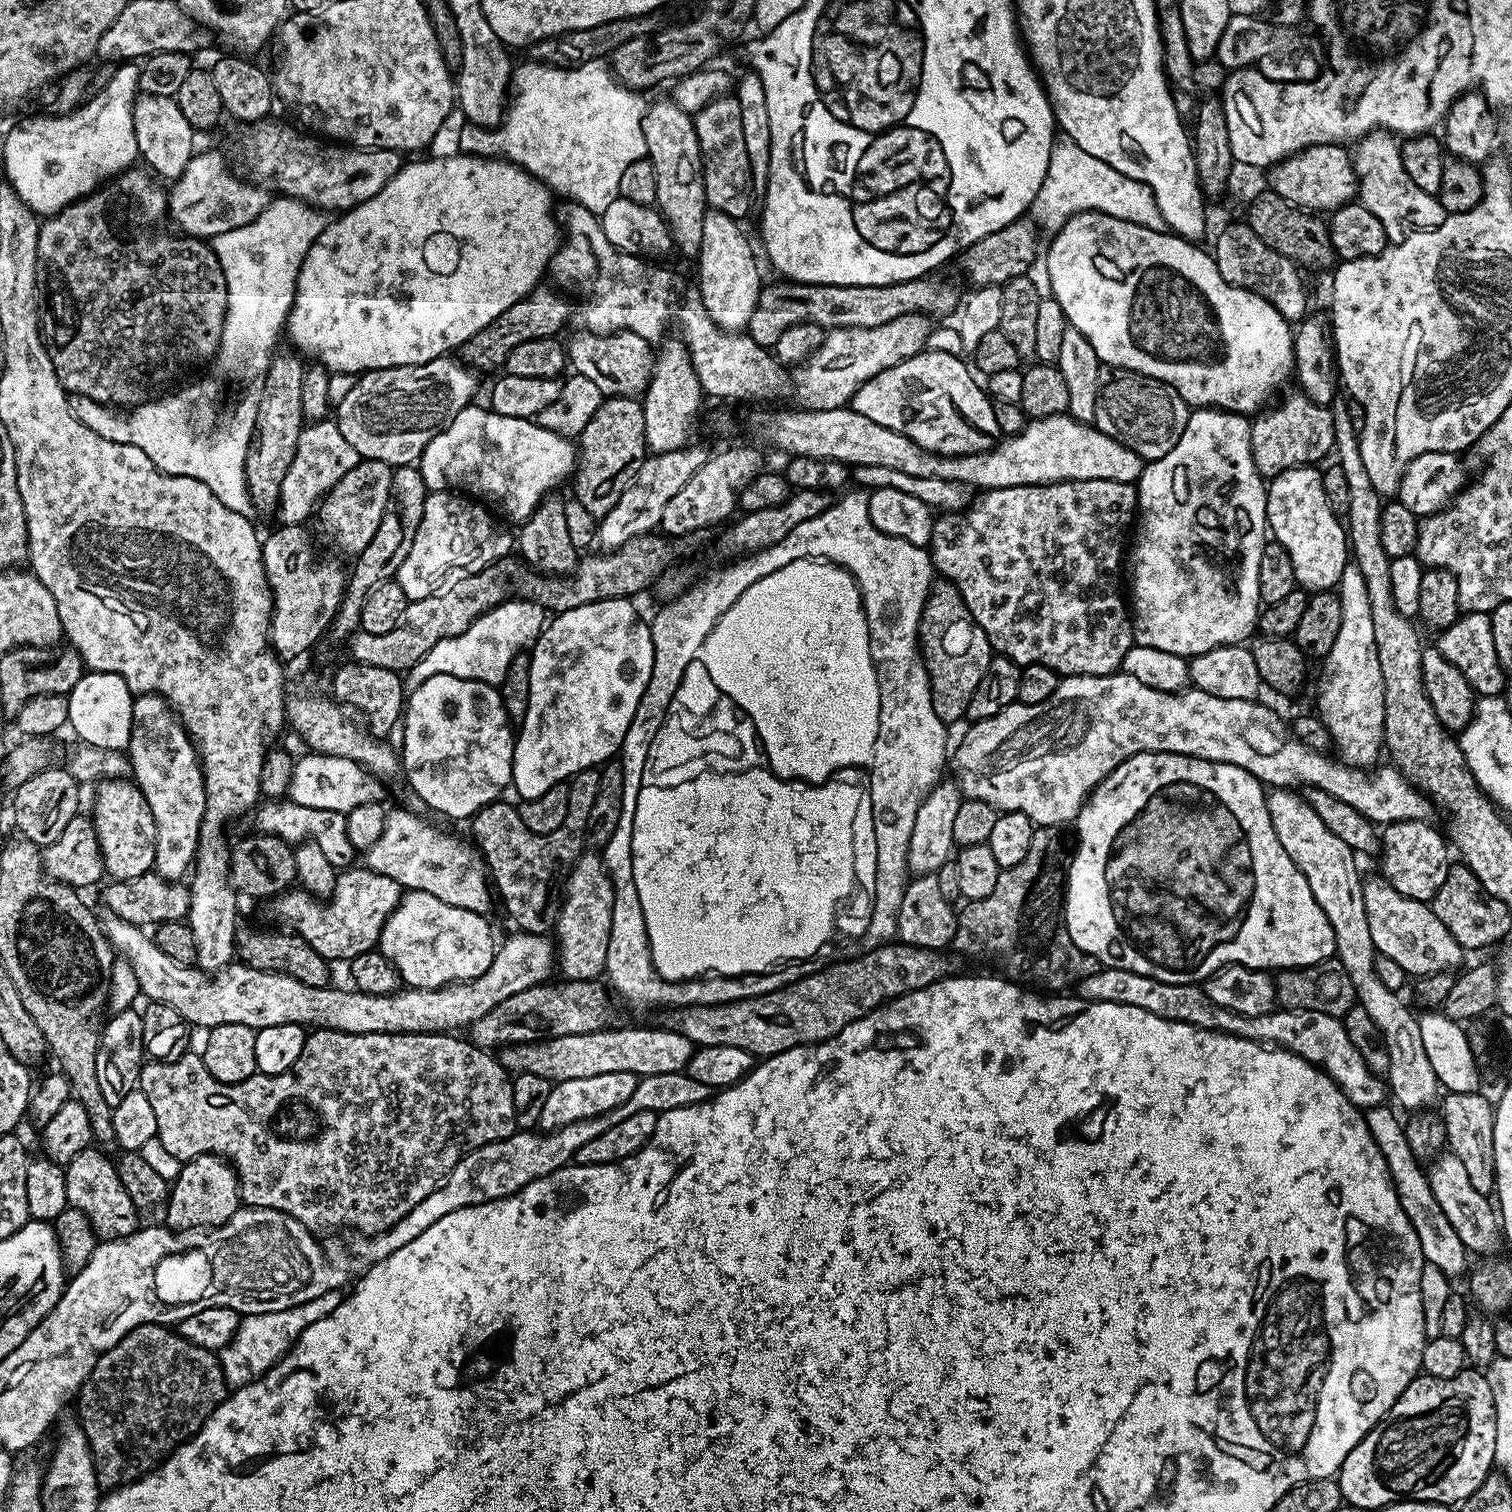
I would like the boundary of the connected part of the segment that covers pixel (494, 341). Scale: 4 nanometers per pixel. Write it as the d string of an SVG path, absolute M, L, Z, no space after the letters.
M538 286L526 298L514 302L506 314L498 314L490 326L478 330L478 334L471 336L465 344L461 344L458 349L458 356L469 369L477 373L492 372L503 369L506 358L510 358L510 350L518 346L521 342L530 342L530 338L550 338L559 337L560 331L568 324L568 319L573 319L574 308L568 305L568 300L563 291L555 287Z

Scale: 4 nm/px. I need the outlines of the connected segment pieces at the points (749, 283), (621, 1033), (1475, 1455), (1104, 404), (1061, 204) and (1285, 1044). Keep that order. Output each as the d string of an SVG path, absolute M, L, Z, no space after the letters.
M709 212L702 222L702 246L700 263L700 300L706 306L712 321L725 330L744 330L750 322L750 314L762 287L760 268L756 256L744 237L741 225L721 212Z
M616 1028L590 1034L554 1036L547 1042L509 1044L501 1047L498 1059L513 1073L529 1072L553 1082L570 1078L594 1078L594 1074L632 1072L638 1078L656 1074L674 1074L687 1069L694 1045L690 1038L669 1028Z
M1465 1370L1454 1374L1454 1378L1434 1378L1433 1376L1419 1375L1402 1390L1398 1402L1389 1410L1384 1419L1379 1420L1354 1450L1346 1454L1346 1462L1342 1462L1338 1473L1338 1483L1340 1486L1340 1495L1345 1505L1353 1504L1356 1508L1376 1508L1382 1510L1388 1504L1398 1504L1402 1500L1425 1500L1427 1504L1446 1504L1449 1506L1459 1505L1468 1500L1486 1482L1488 1476L1493 1475L1494 1465L1496 1464L1496 1415L1494 1414L1494 1394L1488 1381L1487 1375L1480 1370Z
M1104 366L1100 369L1094 426L1102 434L1134 450L1145 462L1162 458L1174 450L1178 438L1182 438L1182 430L1186 430L1189 411L1190 405L1180 397L1178 390L1158 378L1125 368Z
M1060 138L1052 145L1050 166L1046 166L1046 178L1042 178L1038 194L1034 194L1030 219L1041 233L1055 234L1069 218L1077 216L1079 212L1110 214L1114 218L1122 218L1126 222L1159 232L1166 228L1158 210L1158 202L1148 187L1134 178L1126 178L1126 174L1118 174L1118 170L1102 162L1102 158L1086 154L1086 150L1079 148L1073 140Z
M1101 967L1099 972L1080 981L1078 996L1089 1002L1118 1002L1122 1006L1138 1006L1138 1010L1150 1010L1150 1014L1158 1014L1158 1018L1186 1022L1199 1028L1214 1028L1218 1032L1253 1040L1256 1044L1275 1046L1298 1054L1315 1068L1321 1068L1344 1091L1346 1098L1350 1098L1350 1102L1361 1110L1381 1107L1390 1096L1385 1077L1376 1076L1374 1070L1370 1070L1370 1066L1366 1066L1362 1060L1362 1054L1358 1054L1358 1046L1350 1042L1343 1019L1322 1014L1322 1010L1281 1007L1266 1014L1243 1016L1232 1008L1223 1008L1210 1002L1199 983L1158 982L1158 978L1146 978L1146 974L1106 967Z

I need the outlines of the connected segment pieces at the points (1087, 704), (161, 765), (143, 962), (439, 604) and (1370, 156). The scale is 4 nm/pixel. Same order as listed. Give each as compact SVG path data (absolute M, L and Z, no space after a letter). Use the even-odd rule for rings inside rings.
M1123 670L1109 672L1107 674L1095 674L1096 676L1076 676L1077 674L1068 674L1061 679L1058 690L1054 690L1054 694L1046 702L1038 702L1037 704L1022 704L1014 703L1006 706L1006 710L1002 710L998 714L994 714L994 718L986 718L985 720L977 720L971 725L972 729L965 734L960 740L960 745L955 745L954 751L950 756L950 764L956 767L954 779L960 785L961 793L967 799L981 800L986 802L990 807L999 810L1000 812L1021 812L1026 814L1026 818L1030 818L1032 823L1037 826L1065 826L1071 825L1079 814L1081 808L1084 807L1088 793L1092 792L1100 785L1101 782L1111 774L1118 766L1122 766L1122 762L1126 762L1134 754L1142 754L1143 752L1173 752L1174 754L1182 754L1183 756L1197 756L1203 760L1210 762L1226 762L1238 766L1242 770L1249 772L1254 779L1260 781L1265 786L1271 786L1273 789L1287 788L1295 789L1295 784L1304 784L1305 789L1317 788L1318 790L1326 790L1328 794L1334 794L1334 798L1338 798L1342 802L1346 802L1346 806L1354 806L1354 810L1358 810L1366 819L1371 820L1377 826L1387 826L1389 824L1397 824L1398 822L1410 822L1411 820L1422 820L1425 822L1431 821L1434 813L1434 805L1415 784L1411 784L1407 776L1395 766L1387 766L1388 768L1377 767L1375 770L1362 768L1353 768L1352 765L1343 762L1337 762L1331 755L1319 752L1318 750L1310 750L1310 746L1306 746L1292 732L1291 727L1275 712L1272 708L1267 708L1261 702L1253 702L1250 700L1235 700L1234 698L1214 698L1214 694L1206 694L1199 690L1185 690L1183 692L1163 692L1162 690L1154 690L1150 686L1146 686L1142 682L1138 682L1138 678L1134 678L1130 674L1126 674Z
M145 692L133 699L132 733L126 755L131 779L142 790L150 806L150 814L154 814L156 841L152 867L164 880L183 881L196 858L200 827L206 811L206 790L204 771L200 769L200 753L180 723L180 717L164 697Z
M111 914L105 915L102 920L102 927L104 929L104 935L107 936L109 944L112 945L113 949L117 953L120 952L123 959L132 967L134 977L138 980L138 986L140 987L140 996L145 1001L153 1004L165 1004L170 1006L174 1010L178 1010L178 1014L182 1014L182 1018L188 1021L189 1025L195 1026L196 1024L203 1030L211 1030L218 1026L226 1026L227 1024L237 1024L238 1026L250 1026L257 1030L265 1028L266 1026L282 1026L283 1024L302 1024L305 1026L315 1026L316 1028L334 1028L337 1032L447 1032L451 1033L453 1030L460 1030L456 1028L464 1029L467 1026L471 1026L478 1018L482 1018L482 1014L490 1014L490 1010L494 1010L494 1006L498 1006L498 1002L506 1002L506 998L510 998L510 994L518 994L522 990L530 990L536 987L537 984L543 984L549 979L548 976L551 972L554 972L554 944L547 935L537 934L535 932L522 932L517 931L516 936L509 938L505 944L501 943L496 950L496 956L490 962L490 966L484 971L481 976L469 980L463 984L447 984L445 988L410 988L405 987L403 990L397 990L392 992L389 996L375 996L374 994L366 994L365 992L358 992L355 990L349 990L349 992L343 992L342 989L336 988L337 986L329 986L327 988L315 988L314 986L306 986L302 982L298 982L294 978L290 978L286 974L281 972L263 972L260 968L251 968L250 965L243 962L233 962L228 965L227 968L221 968L219 972L215 974L209 974L199 967L189 966L186 964L179 964L169 958L161 948L156 945L155 939L151 935L148 936L143 927L126 922L122 918L113 916Z
M512 558L497 560L470 578L462 578L442 594L413 600L406 606L398 626L390 634L366 634L359 630L352 633L351 659L366 666L382 666L386 670L404 674L442 639L462 634L478 617L497 607L513 595L512 583L516 580L516 564Z
M1377 130L1367 132L1355 145L1351 153L1352 165L1356 171L1358 200L1382 222L1382 230L1386 230L1389 241L1405 240L1411 232L1424 232L1428 228L1437 228L1445 218L1444 207L1436 196L1426 194L1426 190L1414 186L1410 174L1406 174L1406 166L1402 166L1400 153L1401 141L1391 132Z

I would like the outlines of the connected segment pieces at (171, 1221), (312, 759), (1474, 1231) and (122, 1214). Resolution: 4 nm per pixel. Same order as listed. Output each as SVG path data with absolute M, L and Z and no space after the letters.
M199 1155L183 1163L179 1176L172 1182L164 1208L164 1224L175 1231L216 1228L230 1220L241 1206L240 1181L234 1167L223 1157Z
M307 754L292 765L292 777L287 799L298 806L310 806L314 810L334 810L347 814L358 806L383 801L385 785L380 777L367 772L358 762L350 758Z
M1441 1154L1431 1161L1427 1169L1430 1190L1434 1198L1438 1198L1438 1206L1442 1206L1442 1214L1446 1214L1450 1226L1454 1226L1454 1234L1462 1238L1462 1246L1469 1253L1477 1257L1488 1258L1502 1245L1502 1225L1498 1219L1497 1209L1489 1197L1478 1194L1470 1178L1466 1174L1466 1166L1462 1166L1461 1159L1451 1154Z
M99 1147L83 1148L64 1168L64 1185L69 1205L86 1214L92 1231L101 1241L122 1239L138 1228L138 1211L130 1194L119 1180L117 1165L108 1161Z

